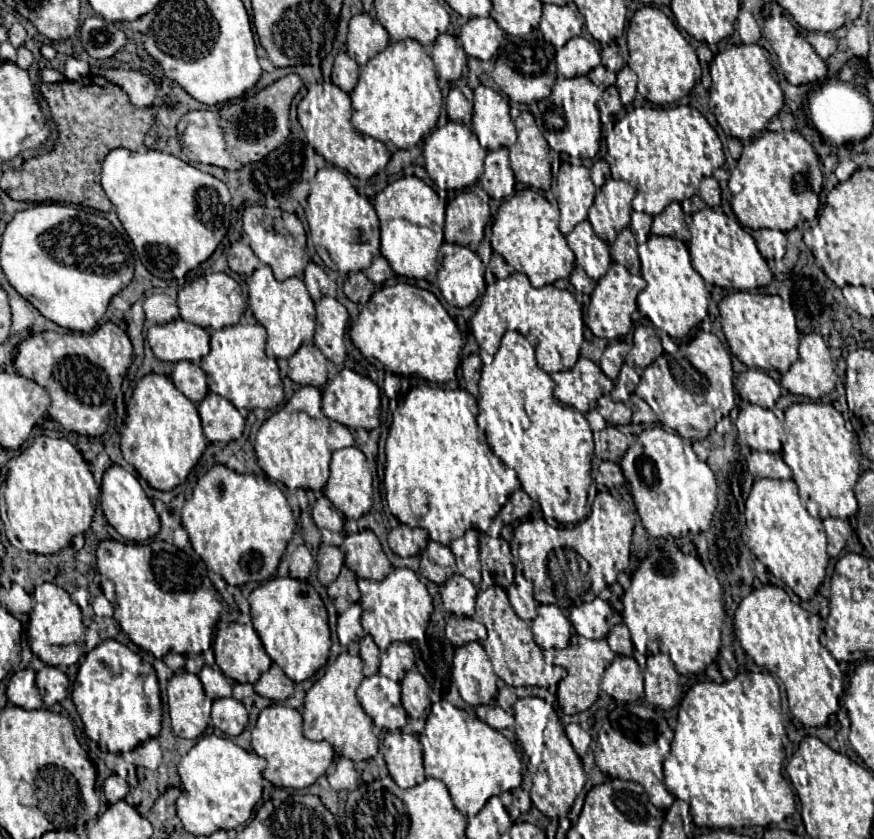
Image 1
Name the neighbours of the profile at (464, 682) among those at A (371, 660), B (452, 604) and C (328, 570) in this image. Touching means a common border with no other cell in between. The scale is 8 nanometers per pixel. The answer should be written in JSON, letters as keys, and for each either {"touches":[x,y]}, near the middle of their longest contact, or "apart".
{"A":"apart","B":"apart","C":"apart"}

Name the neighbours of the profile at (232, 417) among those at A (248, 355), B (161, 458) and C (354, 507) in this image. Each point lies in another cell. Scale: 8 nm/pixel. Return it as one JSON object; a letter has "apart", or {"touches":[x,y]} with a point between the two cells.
{"A":{"touches":[225,399]},"B":{"touches":[201,424]},"C":"apart"}

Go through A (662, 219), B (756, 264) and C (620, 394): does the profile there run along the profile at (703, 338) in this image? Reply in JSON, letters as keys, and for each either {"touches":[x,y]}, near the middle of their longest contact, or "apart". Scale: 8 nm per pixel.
{"A":"apart","B":"apart","C":{"touches":[638,383]}}

